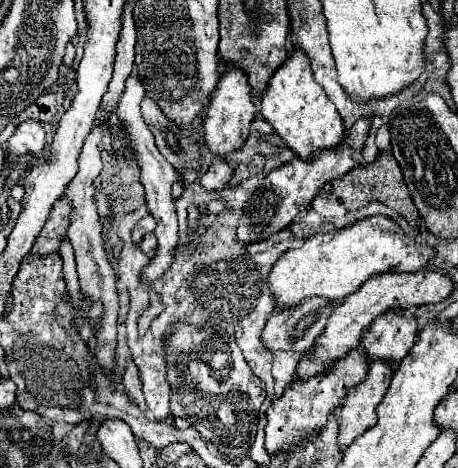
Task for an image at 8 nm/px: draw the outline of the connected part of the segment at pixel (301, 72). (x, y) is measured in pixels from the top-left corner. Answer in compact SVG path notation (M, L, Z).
M293 48L291 56L273 72L261 100L261 114L285 140L285 144L303 160L309 160L311 154L323 148L335 148L345 138L343 120L313 78L309 56L301 48Z

